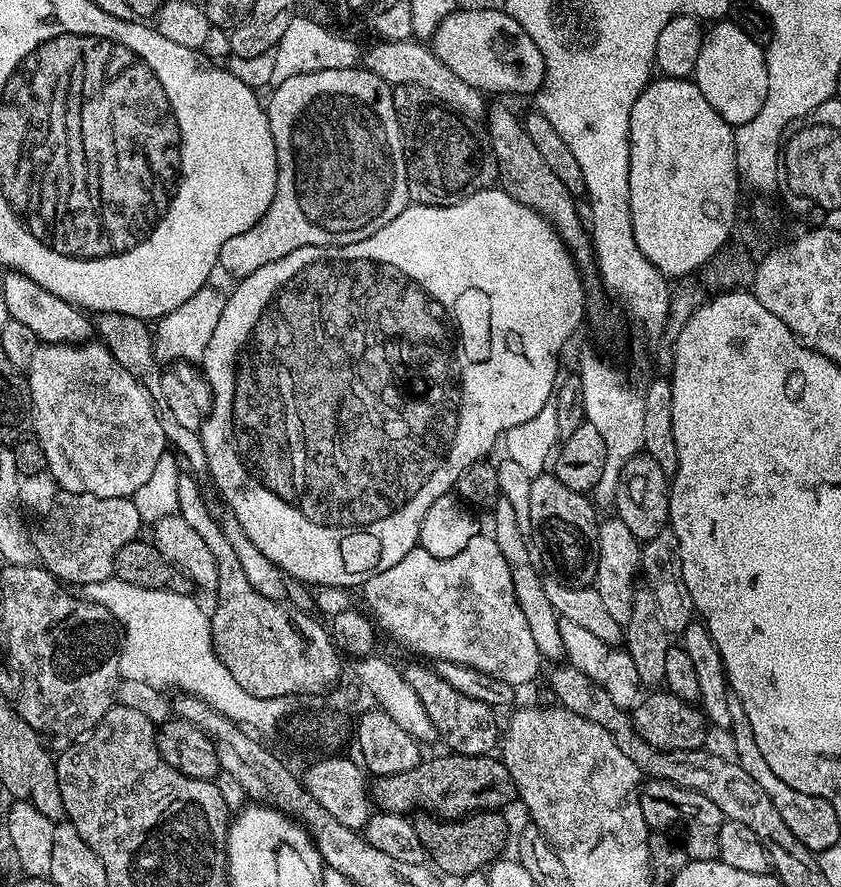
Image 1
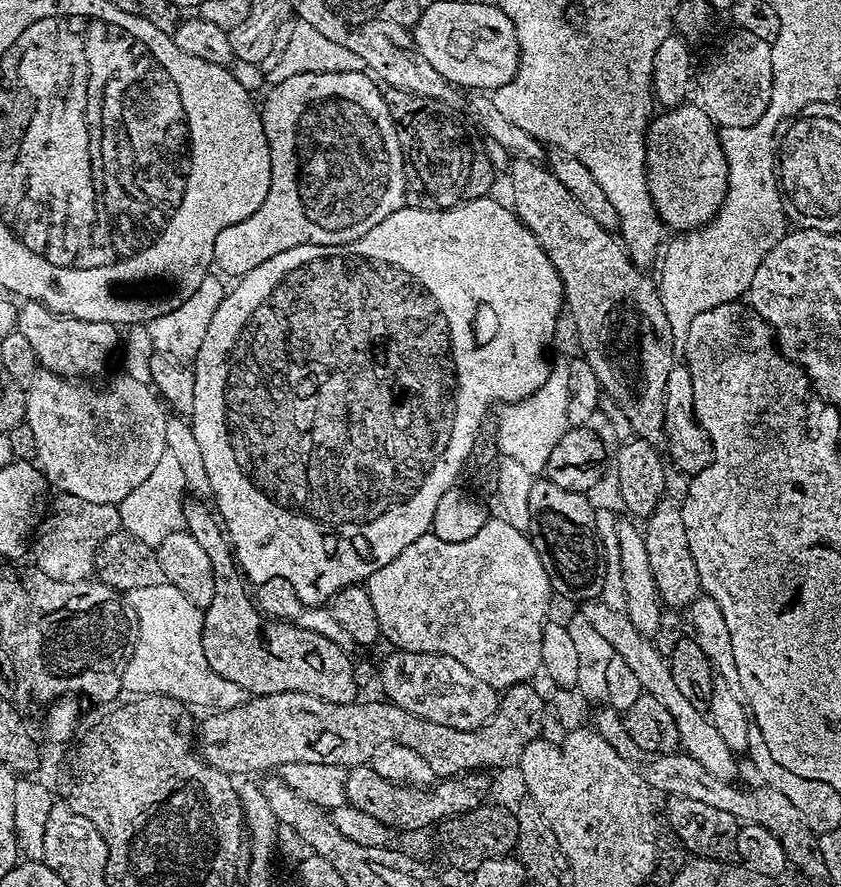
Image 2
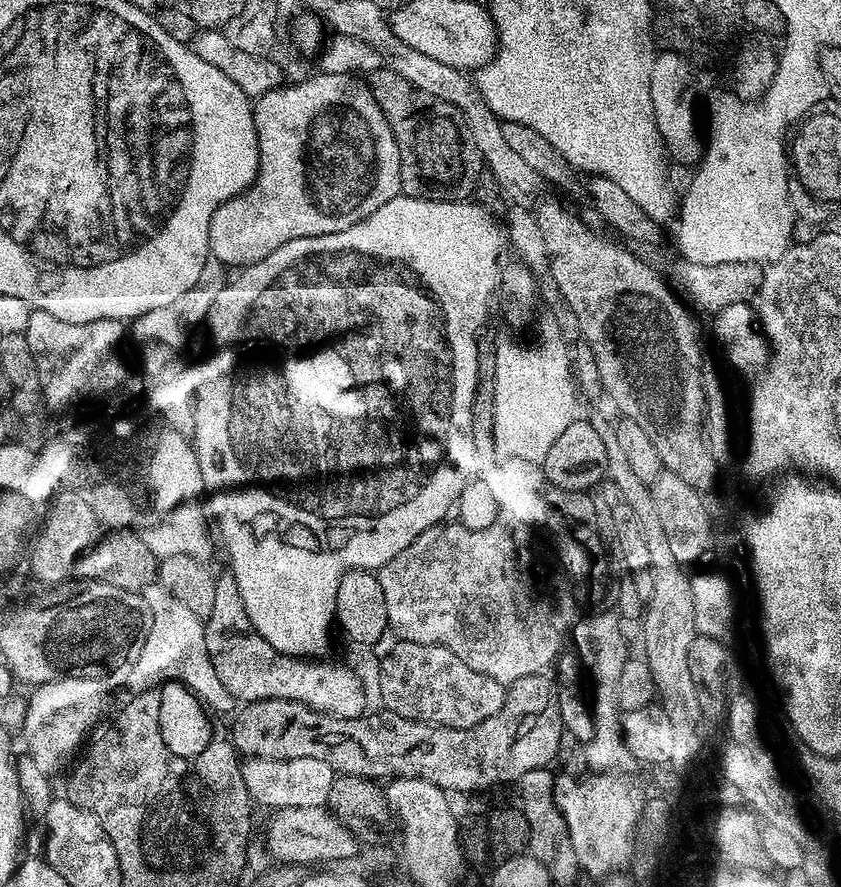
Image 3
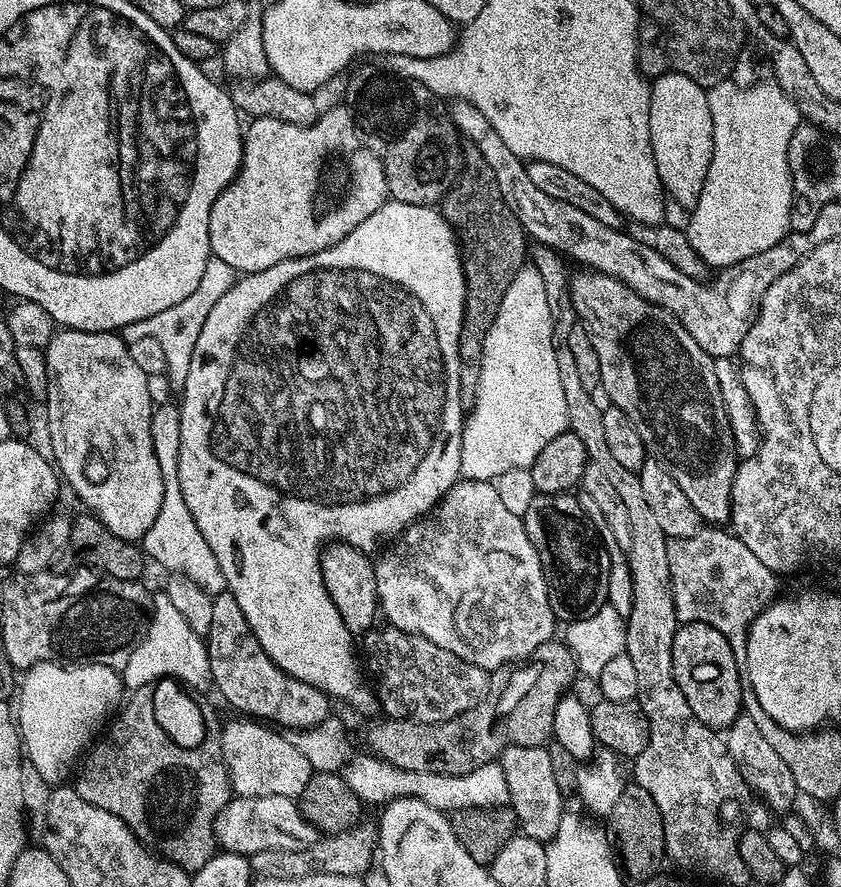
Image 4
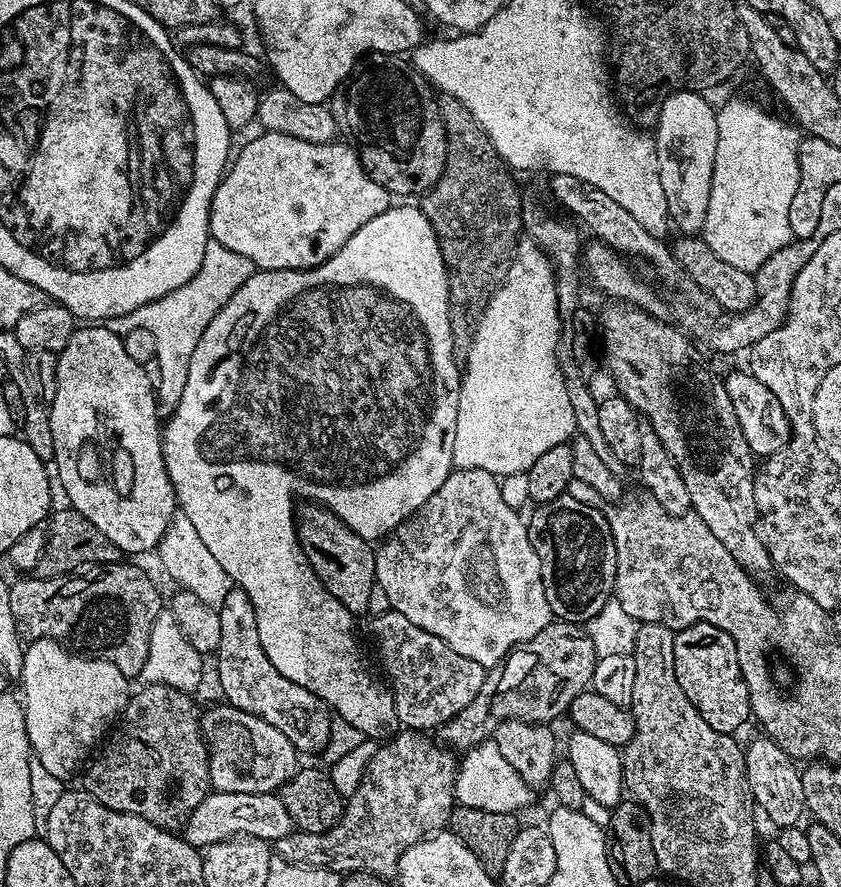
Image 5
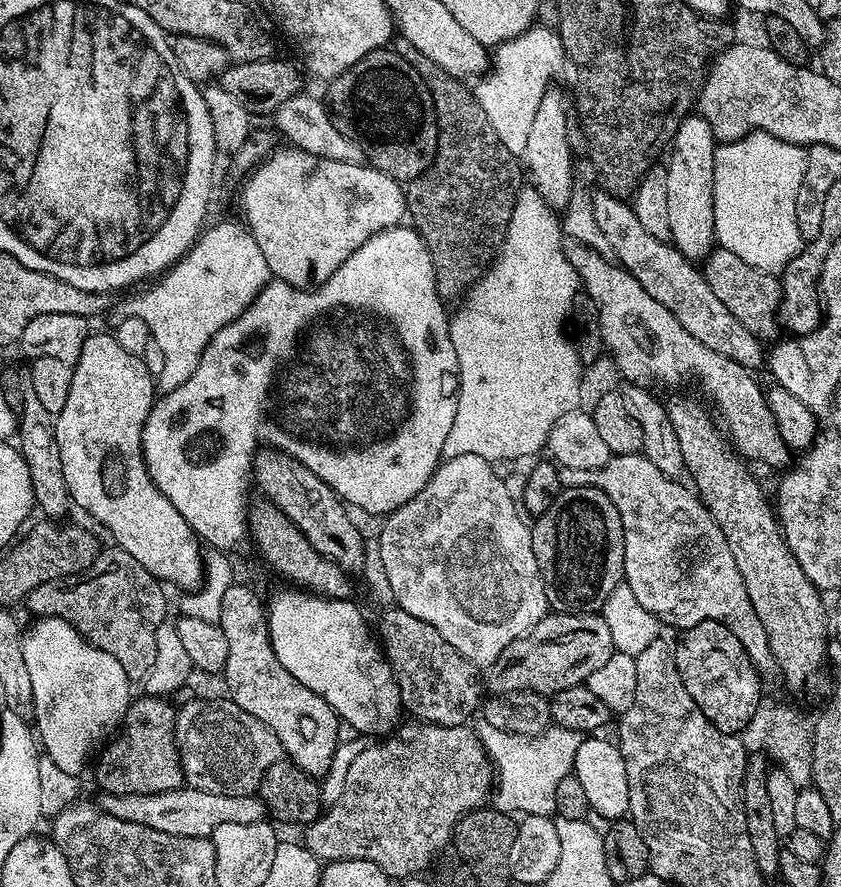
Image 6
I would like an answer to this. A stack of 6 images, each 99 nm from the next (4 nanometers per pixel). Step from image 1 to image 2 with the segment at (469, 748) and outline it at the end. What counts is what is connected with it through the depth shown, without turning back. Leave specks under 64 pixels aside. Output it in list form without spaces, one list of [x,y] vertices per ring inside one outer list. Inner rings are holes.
[[[392,650],[389,653],[389,656],[384,660],[384,665],[380,668],[380,688],[384,691],[381,693],[383,699],[387,700],[388,703],[398,706],[402,710],[406,710],[426,722],[434,722],[438,726],[450,726],[454,730],[475,730],[475,728],[480,728],[496,713],[496,707],[500,705],[500,696],[498,695],[497,689],[492,688],[486,682],[482,682],[482,678],[476,677],[470,670],[466,670],[466,666],[462,666],[462,662],[458,662],[454,658],[443,656],[437,652],[401,652],[399,650]]]

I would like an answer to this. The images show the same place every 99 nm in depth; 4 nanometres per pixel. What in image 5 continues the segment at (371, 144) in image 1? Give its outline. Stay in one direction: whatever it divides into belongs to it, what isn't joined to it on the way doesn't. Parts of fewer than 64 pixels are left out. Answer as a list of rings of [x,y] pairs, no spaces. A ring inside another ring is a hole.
[[[267,130],[259,133],[240,153],[235,153],[230,167],[216,188],[208,215],[211,239],[242,254],[257,269],[306,270],[322,266],[366,222],[378,218],[390,207],[390,193],[366,174],[360,153],[351,143],[315,144]]]

